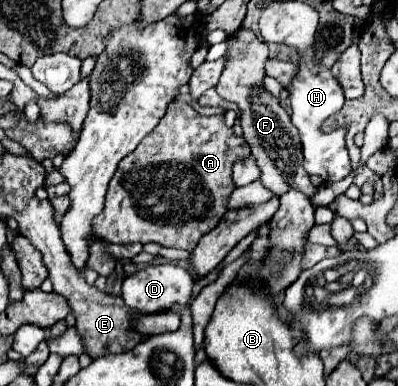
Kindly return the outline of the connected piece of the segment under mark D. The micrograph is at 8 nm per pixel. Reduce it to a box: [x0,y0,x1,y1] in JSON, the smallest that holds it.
[122,263,196,313]

